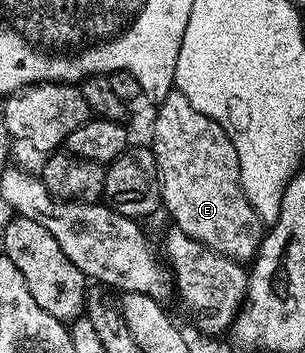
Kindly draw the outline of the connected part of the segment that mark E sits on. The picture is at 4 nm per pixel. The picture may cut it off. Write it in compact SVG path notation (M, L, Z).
M176 90L169 92L167 98L160 100L156 108L157 117L153 120L153 141L151 141L151 147L155 155L157 155L157 170L161 174L161 202L164 211L169 211L169 216L173 219L170 221L176 227L183 229L189 236L194 236L201 244L206 244L211 250L215 250L227 258L238 262L252 261L261 245L263 225L259 214L255 214L251 202L247 202L247 198L243 194L243 186L239 178L239 154L235 154L235 146L231 142L231 138L223 130L223 126L219 126L219 122L207 118L207 114L199 114L199 110L195 110L195 106L191 106L191 102L187 102L187 98L183 98L183 94Z

